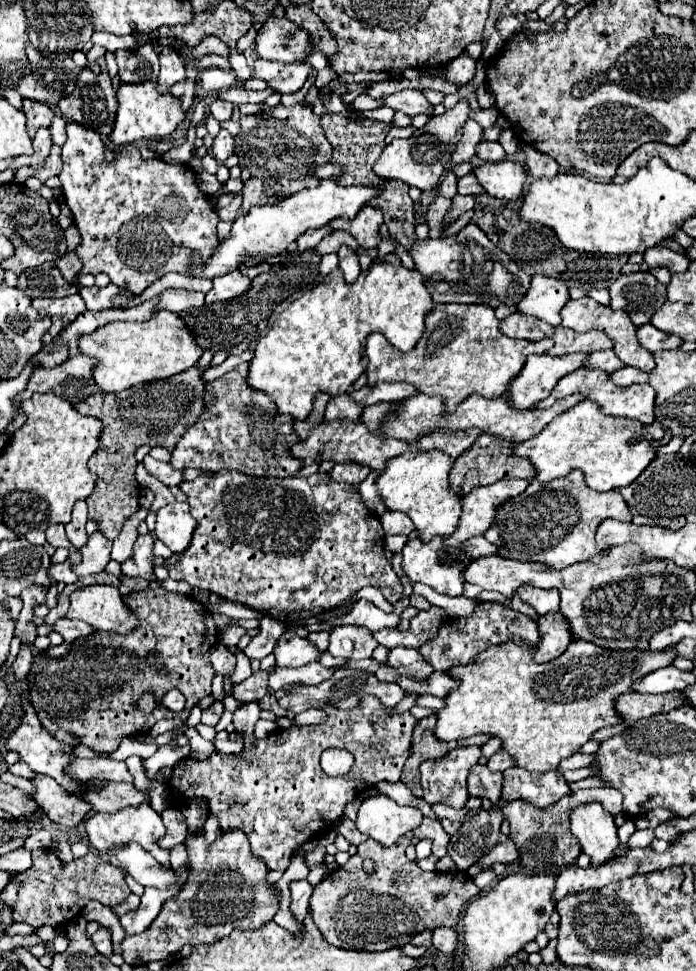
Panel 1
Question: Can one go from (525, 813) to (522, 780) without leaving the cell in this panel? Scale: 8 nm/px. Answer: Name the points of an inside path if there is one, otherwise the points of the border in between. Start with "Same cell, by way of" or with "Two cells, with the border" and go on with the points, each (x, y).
Two cells, with the border (509, 802), (521, 799), (531, 802), (537, 808), (543, 809), (555, 805), (561, 798), (568, 796), (572, 791)

